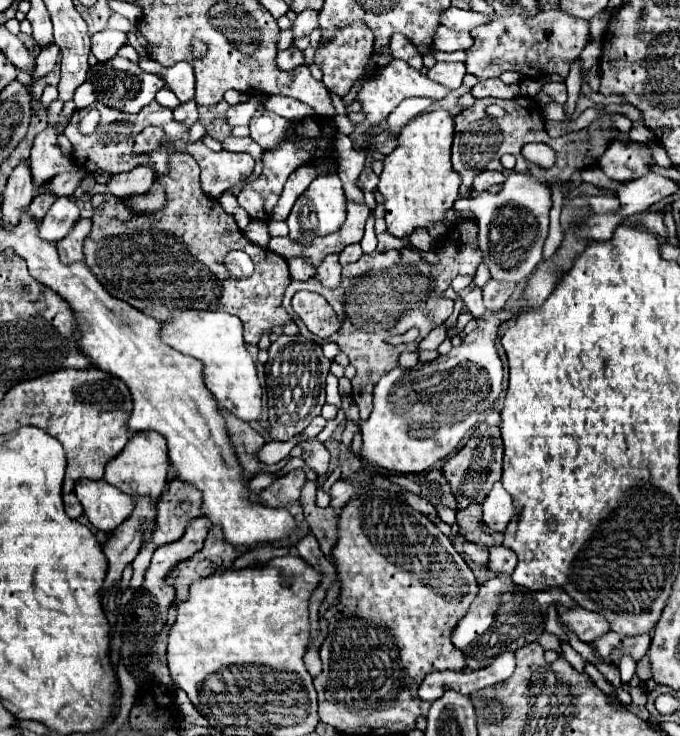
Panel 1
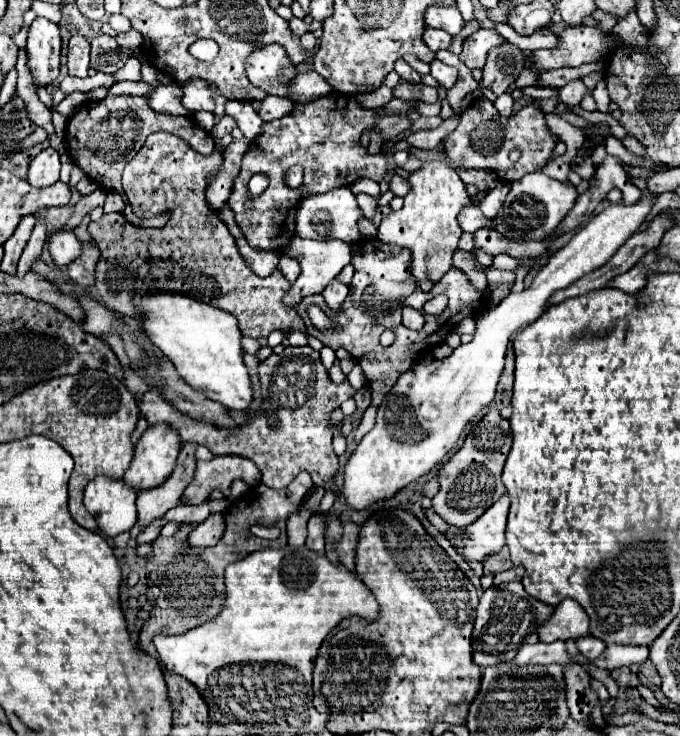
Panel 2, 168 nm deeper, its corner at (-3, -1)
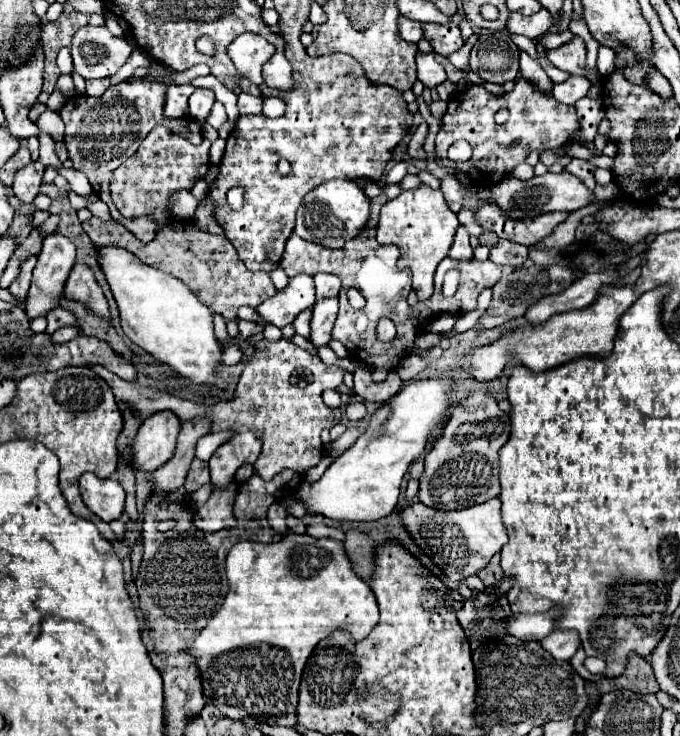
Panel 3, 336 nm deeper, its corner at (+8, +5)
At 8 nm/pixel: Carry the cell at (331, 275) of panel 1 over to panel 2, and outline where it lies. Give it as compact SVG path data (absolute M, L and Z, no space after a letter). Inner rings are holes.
M334 279L334 281L330 281L330 283L328 283L328 287L326 287L326 289L324 289L324 293L322 293L322 297L324 297L326 305L328 305L334 313L338 313L338 311L342 309L342 303L344 303L346 295L348 295L348 287L346 287L346 285L342 285L342 283L338 283L336 279Z

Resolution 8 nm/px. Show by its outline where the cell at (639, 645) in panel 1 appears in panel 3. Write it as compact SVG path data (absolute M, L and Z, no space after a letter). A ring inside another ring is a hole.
M585 657L585 661L583 661L583 665L589 669L589 673L593 673L593 675L601 675L603 671L605 671L605 661L603 659L599 659L599 657Z

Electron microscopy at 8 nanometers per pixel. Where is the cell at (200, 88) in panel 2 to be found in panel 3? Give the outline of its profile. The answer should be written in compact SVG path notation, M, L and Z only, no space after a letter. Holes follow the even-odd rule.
M195 89L195 93L189 97L189 109L191 109L191 117L195 117L197 121L205 121L211 105L215 101L213 91L209 89Z

